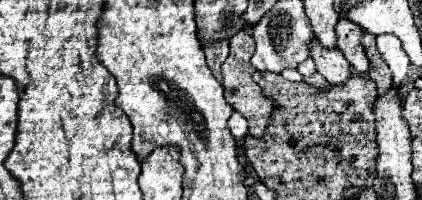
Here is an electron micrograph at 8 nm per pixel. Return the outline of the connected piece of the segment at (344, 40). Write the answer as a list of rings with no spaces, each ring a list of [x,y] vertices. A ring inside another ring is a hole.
[[[340,17],[336,25],[336,45],[344,53],[344,57],[350,61],[356,73],[366,73],[368,57],[364,53],[364,47],[360,45],[360,39],[362,39],[362,29],[350,19]]]

